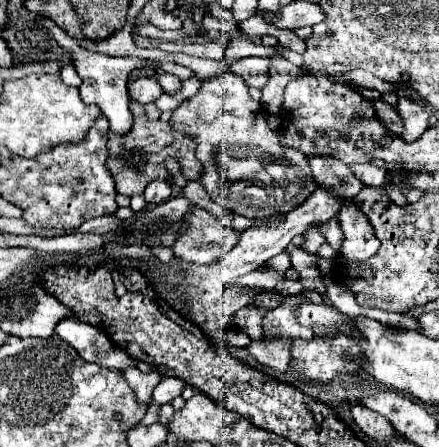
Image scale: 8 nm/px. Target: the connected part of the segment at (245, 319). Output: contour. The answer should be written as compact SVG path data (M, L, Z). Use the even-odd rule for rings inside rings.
M245 306L235 314L235 328L249 334L251 340L259 340L263 338L263 326L261 326L261 318L267 312L267 308L253 308L253 306Z

